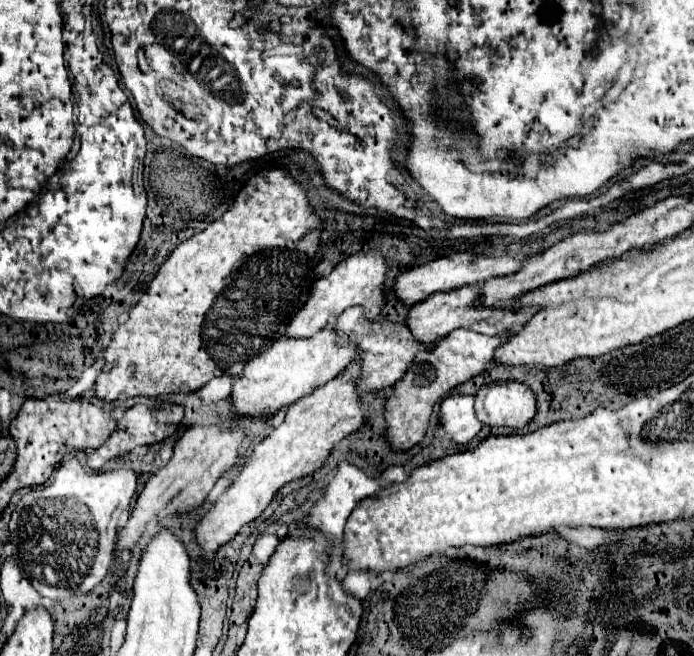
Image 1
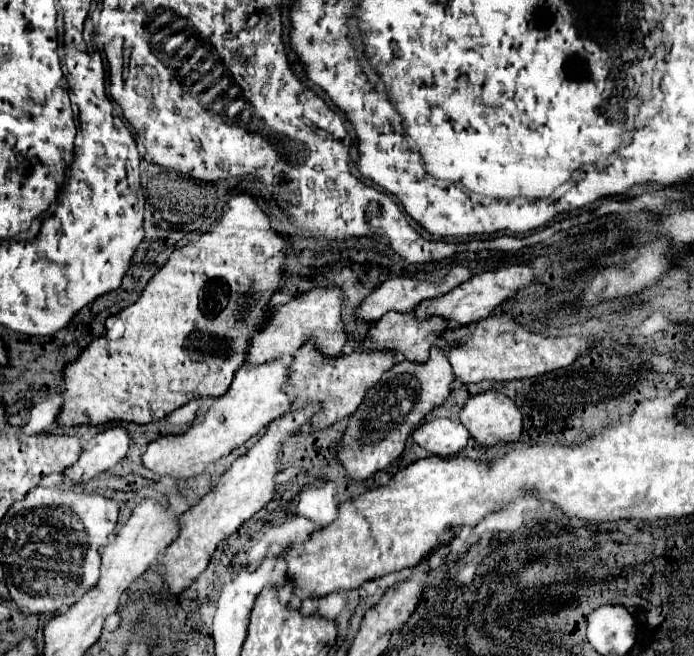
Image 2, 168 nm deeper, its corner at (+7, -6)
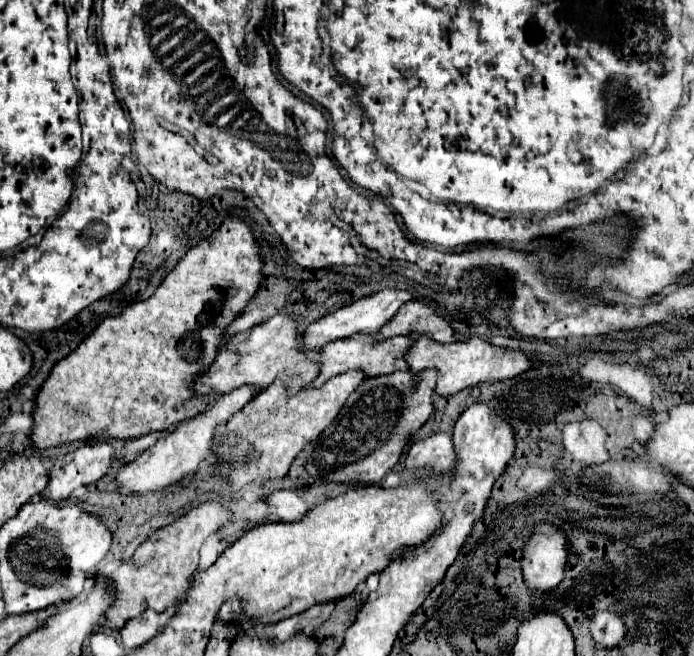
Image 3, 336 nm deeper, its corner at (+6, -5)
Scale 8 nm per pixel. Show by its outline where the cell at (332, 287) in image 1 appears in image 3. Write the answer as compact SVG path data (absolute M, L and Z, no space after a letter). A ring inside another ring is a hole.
M276 314L264 324L258 324L246 332L232 336L206 374L194 382L192 390L202 396L218 396L228 394L240 386L256 386L256 394L270 386L276 378L284 378L284 386L292 386L292 390L300 390L300 386L308 386L318 374L318 362L310 360L310 356L300 350L300 334L298 320L292 316Z

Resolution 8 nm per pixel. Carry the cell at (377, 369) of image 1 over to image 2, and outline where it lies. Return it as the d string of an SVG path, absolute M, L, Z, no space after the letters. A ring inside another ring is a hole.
M309 341L303 345L291 363L291 375L287 385L287 395L295 401L319 401L323 407L319 413L311 419L311 429L323 429L329 427L345 417L349 417L359 403L363 403L365 391L369 391L385 371L389 371L397 363L395 351L363 351L357 349L351 355L335 355L327 357L319 351L319 347Z

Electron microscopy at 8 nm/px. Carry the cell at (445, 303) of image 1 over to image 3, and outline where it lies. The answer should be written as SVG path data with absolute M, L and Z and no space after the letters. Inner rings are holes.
M358 334L354 338L334 340L320 350L320 374L316 376L312 386L322 386L328 378L332 378L340 372L344 374L348 370L362 370L366 374L366 378L392 374L396 370L408 370L408 364L404 362L404 354L412 346L412 342L414 340L410 336L396 336L396 338L376 342L374 334Z

